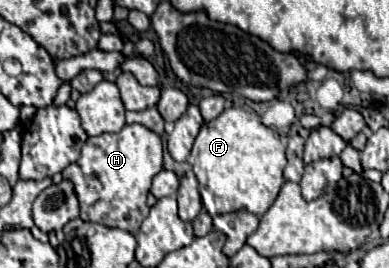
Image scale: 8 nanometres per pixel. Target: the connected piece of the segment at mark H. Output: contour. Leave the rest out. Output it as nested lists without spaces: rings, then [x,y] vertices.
[[[124,125],[114,135],[88,137],[82,147],[80,161],[62,171],[62,177],[74,183],[80,203],[80,217],[84,221],[104,223],[136,233],[148,215],[146,195],[152,177],[162,171],[162,141],[156,133],[142,125]]]

